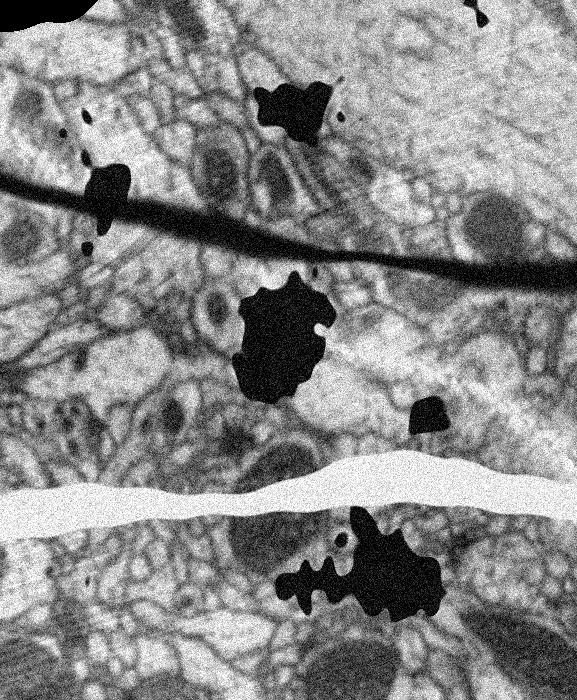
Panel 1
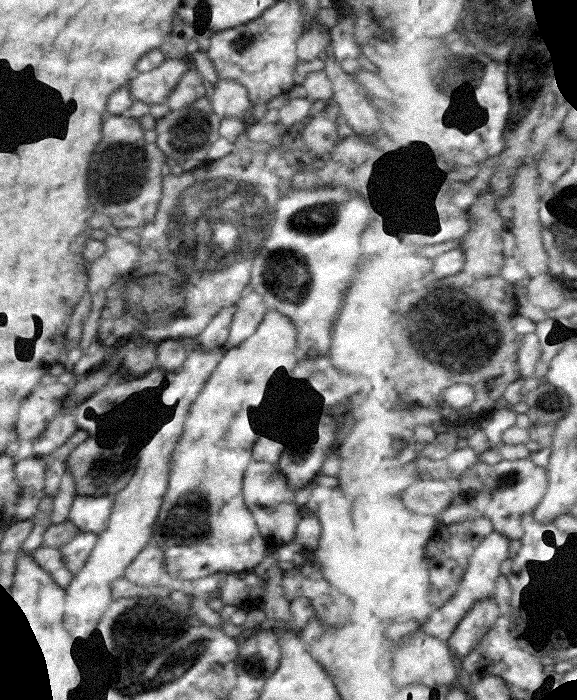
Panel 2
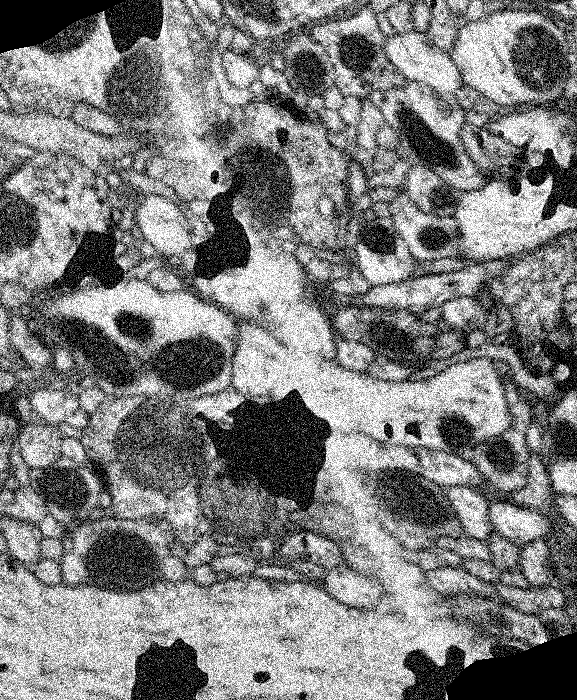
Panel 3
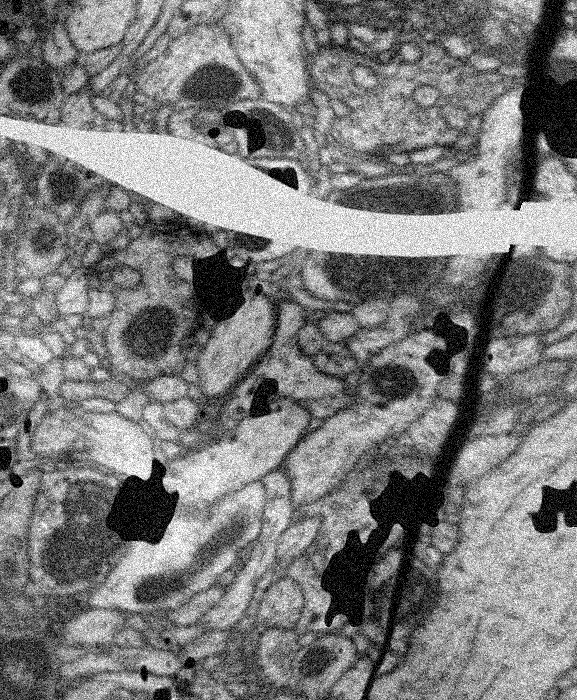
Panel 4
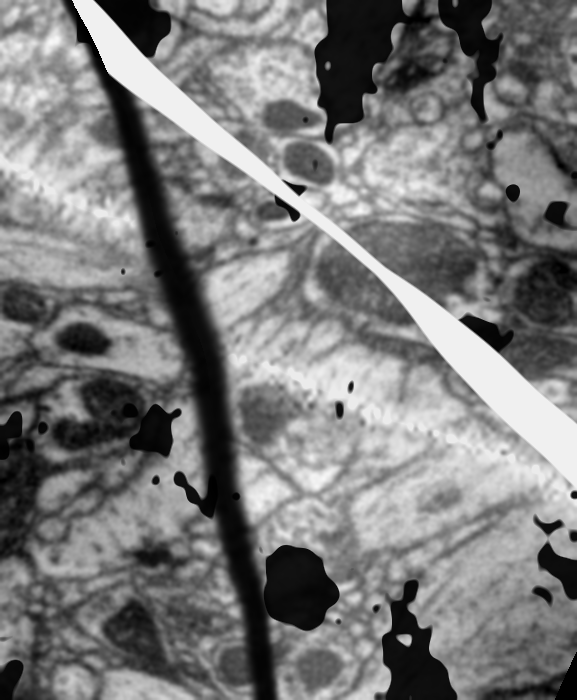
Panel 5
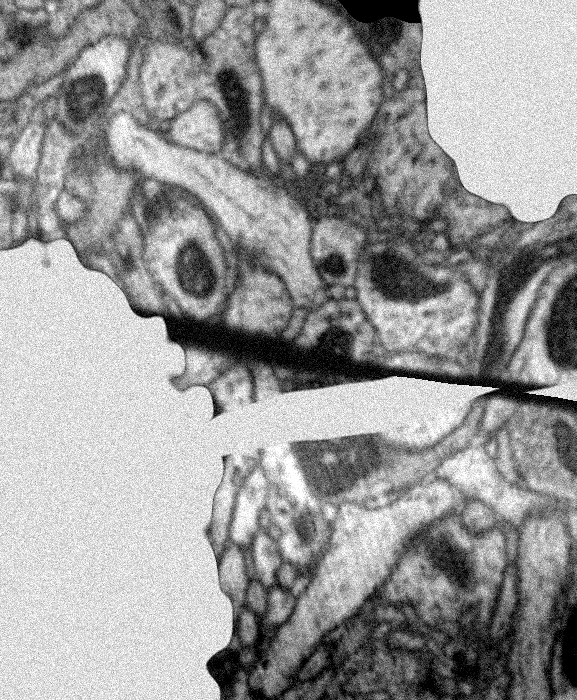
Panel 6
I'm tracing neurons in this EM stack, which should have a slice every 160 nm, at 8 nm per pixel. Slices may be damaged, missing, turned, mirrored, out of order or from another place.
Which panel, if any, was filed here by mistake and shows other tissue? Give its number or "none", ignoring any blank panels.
6

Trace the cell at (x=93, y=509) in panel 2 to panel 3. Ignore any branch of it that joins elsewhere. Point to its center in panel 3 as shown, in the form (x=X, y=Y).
(x=469, y=507)

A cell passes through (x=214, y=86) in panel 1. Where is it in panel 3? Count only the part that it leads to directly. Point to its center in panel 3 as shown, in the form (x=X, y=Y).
(x=448, y=581)

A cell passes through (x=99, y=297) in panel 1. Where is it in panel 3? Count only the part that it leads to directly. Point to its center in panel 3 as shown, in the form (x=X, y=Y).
(x=459, y=313)

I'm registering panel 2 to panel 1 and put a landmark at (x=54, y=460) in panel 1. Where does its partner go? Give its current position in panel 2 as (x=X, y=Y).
(x=486, y=550)

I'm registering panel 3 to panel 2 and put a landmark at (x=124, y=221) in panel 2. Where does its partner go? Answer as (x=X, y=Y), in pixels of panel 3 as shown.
(x=167, y=539)

